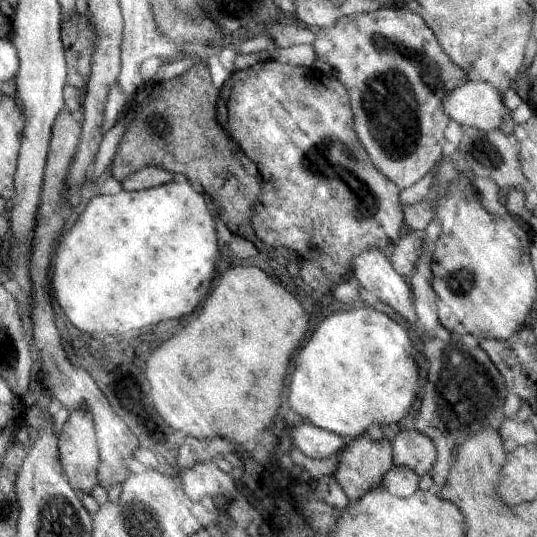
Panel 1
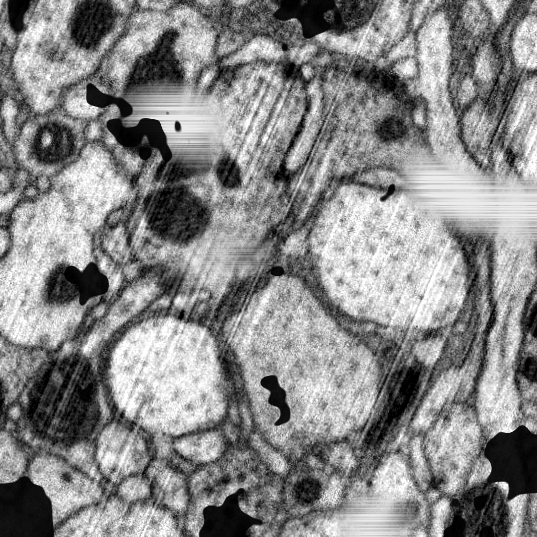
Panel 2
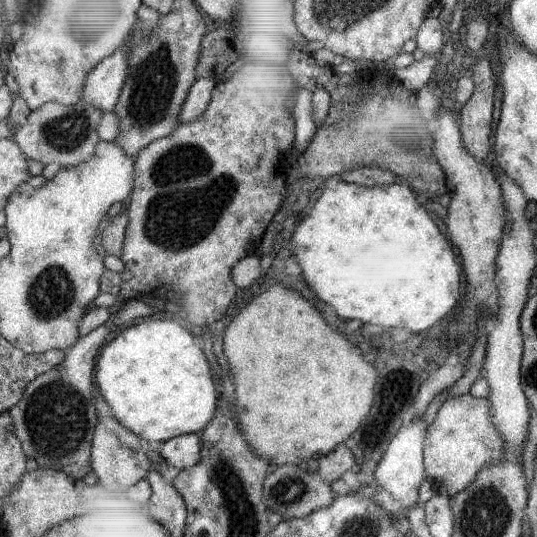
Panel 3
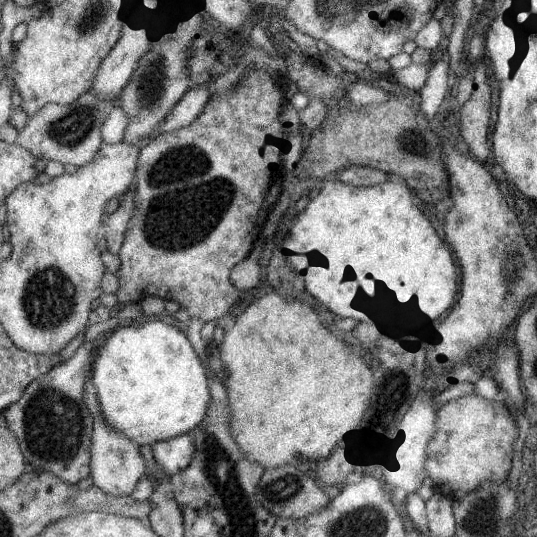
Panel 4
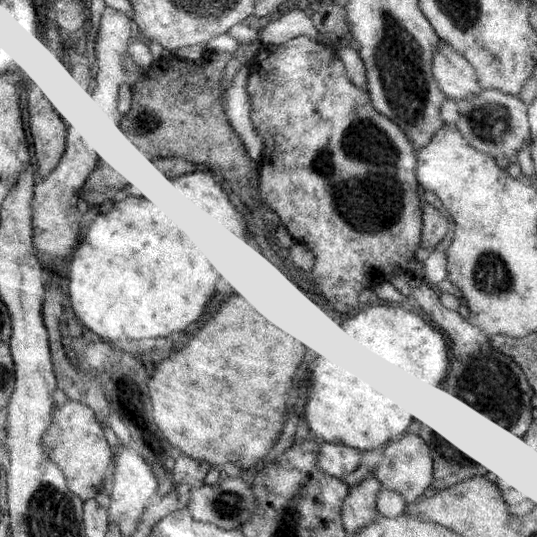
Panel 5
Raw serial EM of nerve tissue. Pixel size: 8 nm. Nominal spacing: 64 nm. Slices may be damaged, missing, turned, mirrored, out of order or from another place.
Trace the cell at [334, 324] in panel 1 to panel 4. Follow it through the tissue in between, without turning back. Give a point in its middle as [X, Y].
[148, 381]

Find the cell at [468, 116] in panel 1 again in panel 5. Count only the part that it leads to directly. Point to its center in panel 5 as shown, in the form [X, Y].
[452, 74]

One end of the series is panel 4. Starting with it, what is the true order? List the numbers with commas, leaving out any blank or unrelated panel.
4, 3, 5, 2, 1

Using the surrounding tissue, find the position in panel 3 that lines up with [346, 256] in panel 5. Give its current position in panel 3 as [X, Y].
[201, 269]

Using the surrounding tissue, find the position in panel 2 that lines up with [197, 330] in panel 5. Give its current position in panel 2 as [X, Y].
[324, 311]

